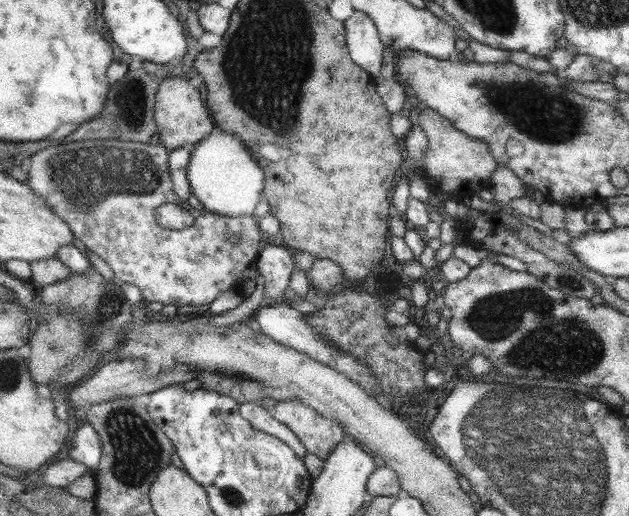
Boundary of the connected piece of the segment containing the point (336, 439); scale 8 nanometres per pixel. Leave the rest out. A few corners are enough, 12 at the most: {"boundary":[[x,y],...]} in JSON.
{"boundary":[[301,400],[277,403],[272,415],[307,453],[326,460],[345,437],[337,420]]}

